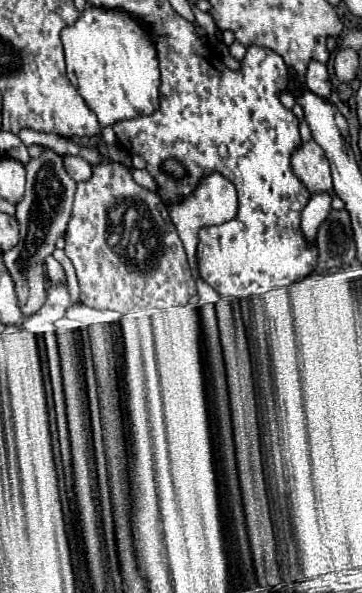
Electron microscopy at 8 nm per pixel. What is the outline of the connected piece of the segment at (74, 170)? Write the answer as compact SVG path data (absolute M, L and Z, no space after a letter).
M67 155L67 157L63 157L63 161L65 161L67 173L69 173L71 179L75 179L77 183L79 183L79 181L85 181L85 179L89 179L89 175L93 175L93 165L91 165L89 161L85 161L83 157Z

